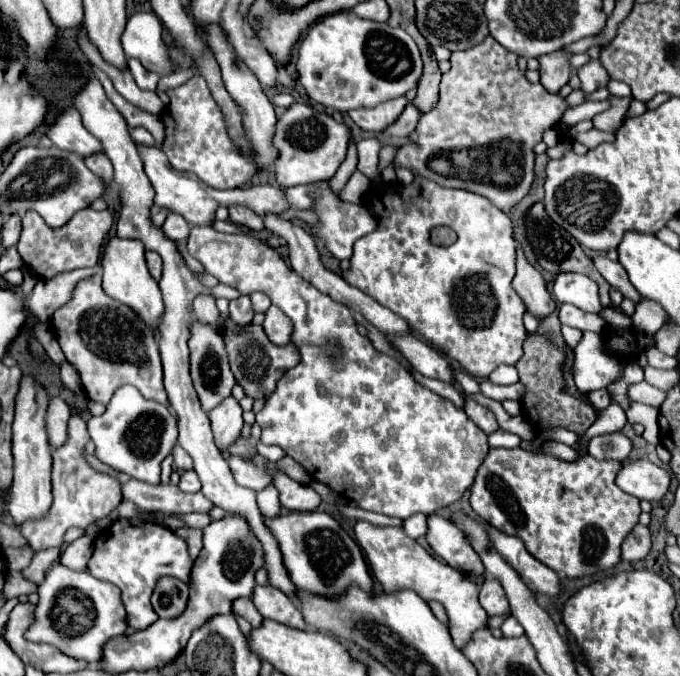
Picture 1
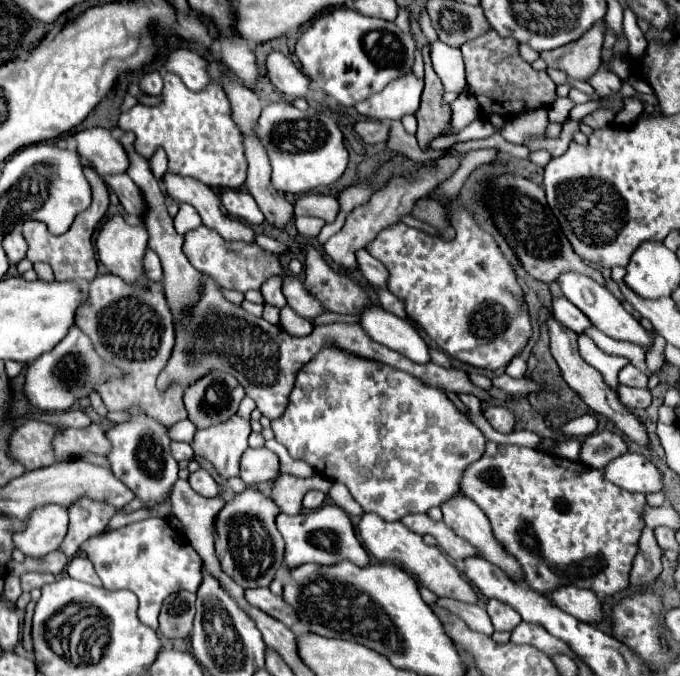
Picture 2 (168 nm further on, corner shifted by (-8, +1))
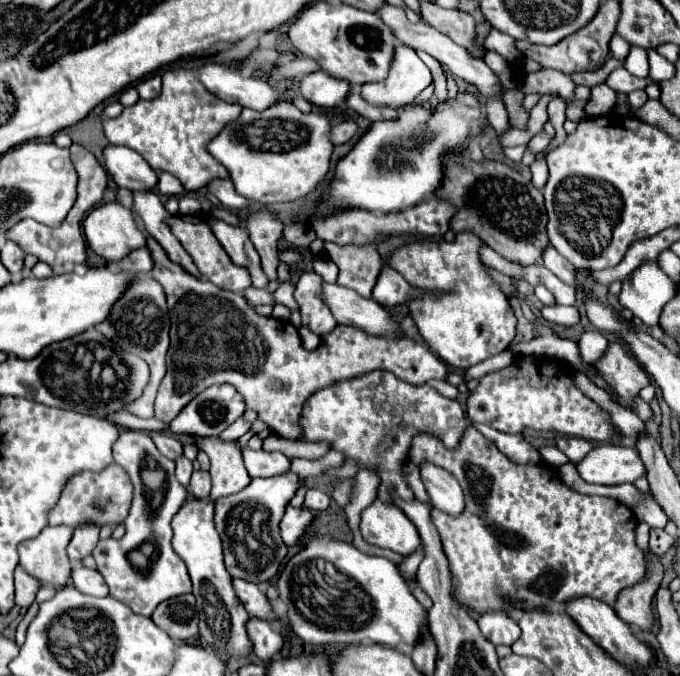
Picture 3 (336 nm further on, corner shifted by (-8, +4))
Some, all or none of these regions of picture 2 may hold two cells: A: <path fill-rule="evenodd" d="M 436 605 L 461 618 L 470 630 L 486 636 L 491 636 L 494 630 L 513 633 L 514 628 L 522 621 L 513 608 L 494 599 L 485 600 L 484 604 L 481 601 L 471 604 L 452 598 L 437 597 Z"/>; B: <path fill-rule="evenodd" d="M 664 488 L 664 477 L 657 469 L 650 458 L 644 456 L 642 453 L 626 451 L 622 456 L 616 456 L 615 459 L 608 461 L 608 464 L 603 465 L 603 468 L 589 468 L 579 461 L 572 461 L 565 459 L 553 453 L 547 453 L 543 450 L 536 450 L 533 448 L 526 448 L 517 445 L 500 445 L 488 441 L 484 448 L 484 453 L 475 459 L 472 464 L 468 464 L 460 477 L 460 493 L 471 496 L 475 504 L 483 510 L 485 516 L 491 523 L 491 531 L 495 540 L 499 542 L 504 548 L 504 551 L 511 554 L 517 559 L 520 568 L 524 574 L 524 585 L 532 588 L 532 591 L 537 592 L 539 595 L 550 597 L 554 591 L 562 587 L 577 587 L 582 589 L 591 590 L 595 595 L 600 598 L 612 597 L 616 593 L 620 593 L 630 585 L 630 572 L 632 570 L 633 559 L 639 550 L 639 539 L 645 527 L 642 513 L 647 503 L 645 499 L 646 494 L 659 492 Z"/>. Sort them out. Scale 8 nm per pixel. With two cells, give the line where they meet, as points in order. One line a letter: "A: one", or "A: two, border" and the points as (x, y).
A: two, border (484, 604), (483, 607), (488, 613), (491, 626), (494, 629)
B: two, border (600, 469), (605, 479), (619, 487), (645, 495)

